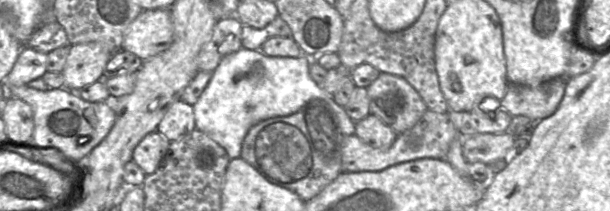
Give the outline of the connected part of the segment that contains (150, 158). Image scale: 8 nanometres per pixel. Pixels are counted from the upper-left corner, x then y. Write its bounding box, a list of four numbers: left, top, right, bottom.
[133,130,170,175]

